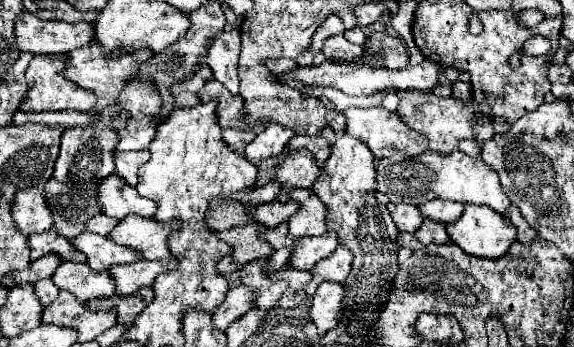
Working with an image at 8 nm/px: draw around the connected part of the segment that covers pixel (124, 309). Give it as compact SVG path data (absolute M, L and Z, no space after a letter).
M144 288L144 290L138 290L136 294L128 296L128 298L116 298L116 296L110 296L110 298L98 298L98 300L92 300L88 304L88 308L92 310L104 310L104 312L110 312L110 310L116 310L118 318L116 322L118 324L124 324L124 326L130 326L134 322L134 318L152 302L152 288Z

